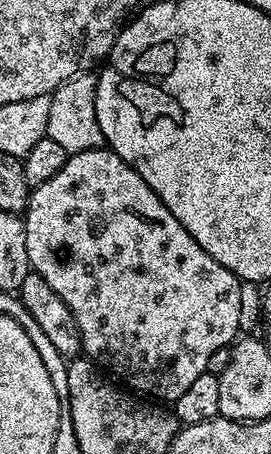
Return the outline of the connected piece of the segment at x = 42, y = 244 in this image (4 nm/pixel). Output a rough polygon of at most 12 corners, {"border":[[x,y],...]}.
{"border":[[111,148],[31,189],[83,355],[176,401],[242,282]]}

